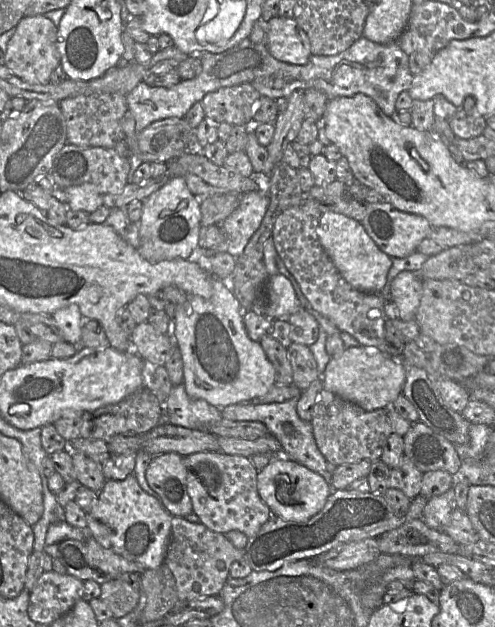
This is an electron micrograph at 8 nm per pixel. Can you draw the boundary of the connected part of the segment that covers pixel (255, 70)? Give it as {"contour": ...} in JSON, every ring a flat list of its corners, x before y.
{"contour":[[361,37,342,53,333,56,311,55,305,65,293,65,274,58,265,43,253,43,249,38,242,40,234,47,222,53,205,53,199,56,202,63,201,73,191,80,181,80,172,87,151,87,140,82,126,95,128,110,135,118,135,131,141,132,153,122,168,118,183,118,190,108,209,93,223,87,231,87,244,83,251,84,261,96,273,100,289,98,295,90,317,89,326,94,328,99,350,97,358,93,372,98,385,115,392,117,396,114,395,103,400,93,408,91,414,75,409,68,409,56,400,48,397,41,388,44,378,44]]}

